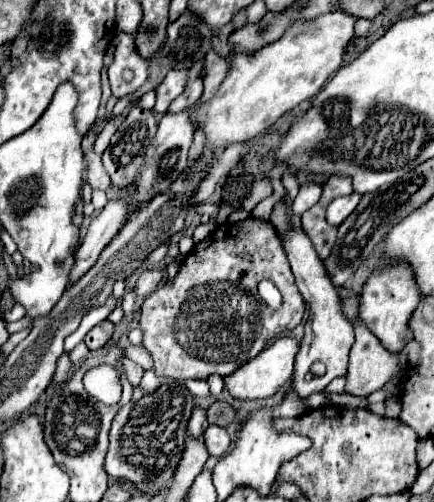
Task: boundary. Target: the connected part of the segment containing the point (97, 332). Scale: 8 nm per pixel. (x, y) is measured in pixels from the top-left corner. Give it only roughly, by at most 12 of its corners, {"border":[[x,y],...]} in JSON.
{"border":[[106,321],[88,331],[84,343],[90,351],[102,349],[114,333]]}

